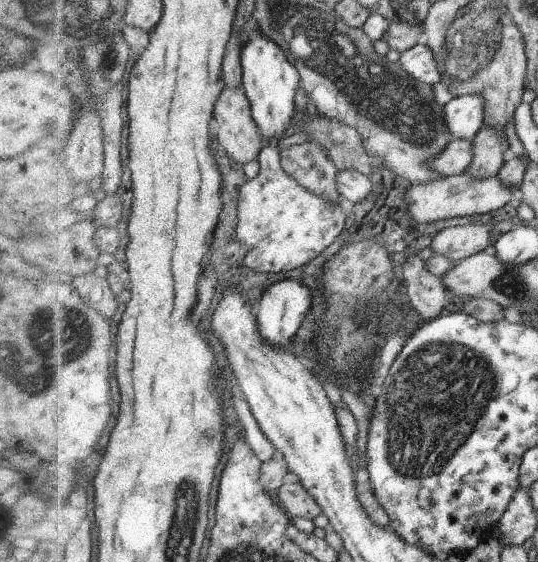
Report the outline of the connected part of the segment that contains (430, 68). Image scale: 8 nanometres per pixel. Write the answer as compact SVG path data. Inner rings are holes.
M416 44L409 50L402 52L398 61L417 82L433 86L442 80L441 72L437 70L437 62L433 52L427 45Z

